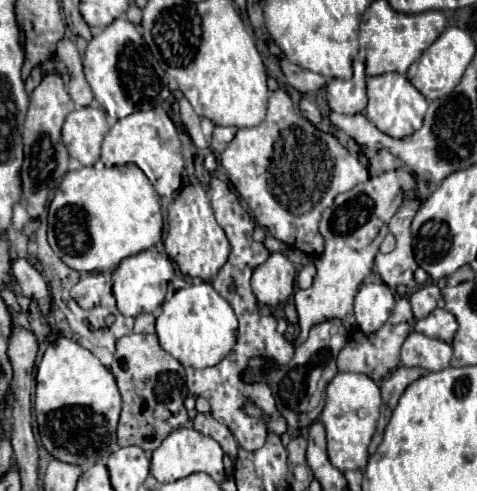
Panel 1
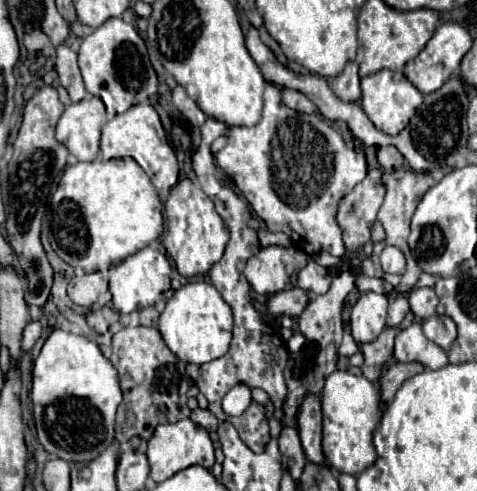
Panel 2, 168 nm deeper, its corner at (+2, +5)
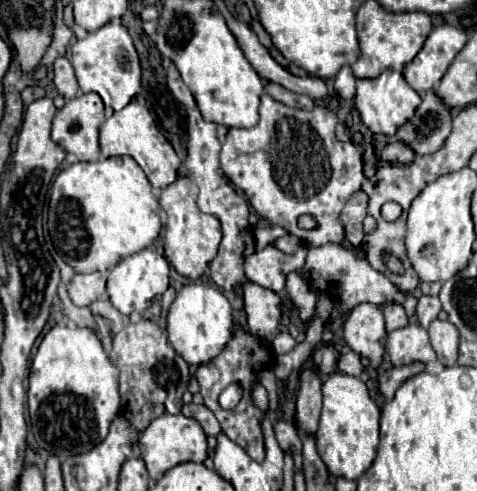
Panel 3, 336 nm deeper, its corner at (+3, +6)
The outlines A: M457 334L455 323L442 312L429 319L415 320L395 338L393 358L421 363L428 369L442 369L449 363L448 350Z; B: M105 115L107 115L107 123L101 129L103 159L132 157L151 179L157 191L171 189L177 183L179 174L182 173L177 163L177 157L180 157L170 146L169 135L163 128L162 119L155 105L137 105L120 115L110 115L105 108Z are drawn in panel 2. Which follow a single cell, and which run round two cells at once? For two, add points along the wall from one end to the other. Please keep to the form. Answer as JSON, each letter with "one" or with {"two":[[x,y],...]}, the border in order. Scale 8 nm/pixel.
{"A":{"two":[[421,321],[422,332],[447,351]]},"B":"one"}

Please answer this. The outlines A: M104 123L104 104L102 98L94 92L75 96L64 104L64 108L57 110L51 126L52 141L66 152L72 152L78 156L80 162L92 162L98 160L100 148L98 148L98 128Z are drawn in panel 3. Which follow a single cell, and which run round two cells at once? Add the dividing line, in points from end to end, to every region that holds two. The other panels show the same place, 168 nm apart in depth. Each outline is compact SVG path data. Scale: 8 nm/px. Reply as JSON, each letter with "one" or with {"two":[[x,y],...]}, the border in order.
{"A":"one"}

